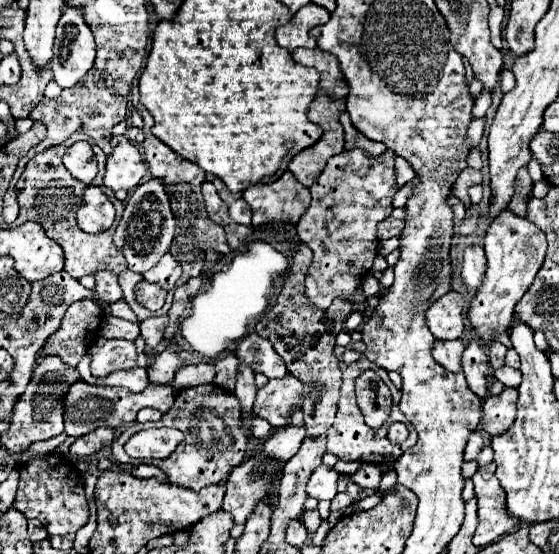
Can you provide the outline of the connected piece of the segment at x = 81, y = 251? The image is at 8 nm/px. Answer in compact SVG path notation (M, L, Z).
M74 133L70 139L66 139L60 147L54 147L54 149L48 149L44 153L38 153L38 157L30 159L16 189L18 189L18 203L20 203L20 215L18 215L18 225L24 223L24 221L40 221L46 235L50 239L54 239L62 249L64 249L64 257L66 257L66 263L64 263L64 271L70 273L74 279L80 279L84 275L94 275L96 271L114 271L114 273L122 273L126 269L126 259L122 255L122 251L114 245L112 237L114 237L114 231L118 227L118 219L122 217L122 211L124 211L124 203L120 203L118 199L114 199L114 193L108 191L104 185L102 185L102 191L114 201L116 205L116 223L104 231L104 233L96 233L96 235L90 235L90 233L84 233L76 227L76 219L74 219L74 211L76 211L76 205L74 201L78 199L80 203L80 193L84 191L84 183L80 183L78 179L74 179L68 169L64 167L62 163L62 157L66 153L66 149L74 143L74 141L80 141L80 133Z

